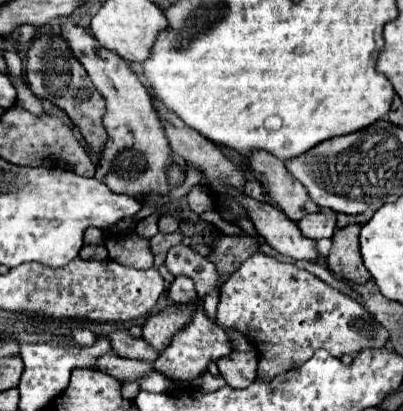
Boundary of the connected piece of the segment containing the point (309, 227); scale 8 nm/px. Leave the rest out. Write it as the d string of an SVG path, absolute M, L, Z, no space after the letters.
M310 213L298 221L298 227L310 239L330 239L336 231L336 213Z

